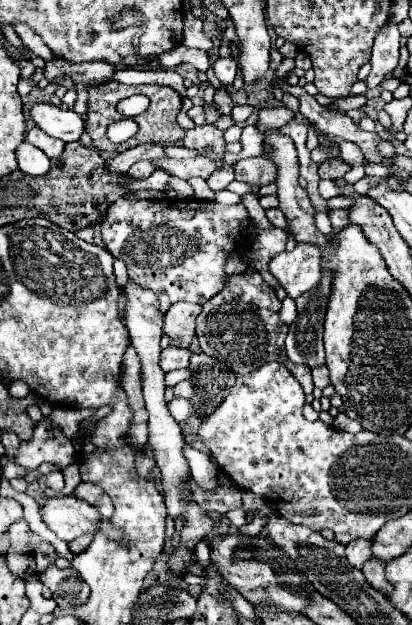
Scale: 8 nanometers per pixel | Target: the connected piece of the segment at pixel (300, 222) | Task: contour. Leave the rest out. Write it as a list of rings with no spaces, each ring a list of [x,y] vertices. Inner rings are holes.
[[[266,130],[266,142],[272,144],[272,152],[268,156],[272,156],[272,160],[278,166],[278,176],[276,176],[276,186],[278,186],[278,198],[280,198],[280,210],[284,212],[286,220],[288,220],[288,234],[294,236],[294,240],[298,244],[316,244],[320,248],[324,248],[326,244],[326,236],[316,228],[314,224],[314,216],[316,210],[306,194],[306,190],[298,184],[298,158],[296,158],[296,148],[292,144],[292,140],[284,134],[280,134],[278,130]]]

